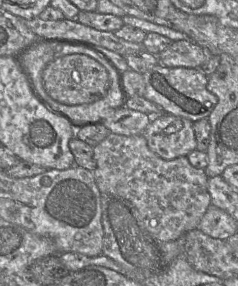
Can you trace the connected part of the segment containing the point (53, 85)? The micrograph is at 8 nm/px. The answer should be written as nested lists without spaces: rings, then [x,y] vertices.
[[[83,54],[56,57],[43,71],[43,84],[49,96],[65,105],[90,104],[103,98],[109,89],[106,69],[94,59]]]

